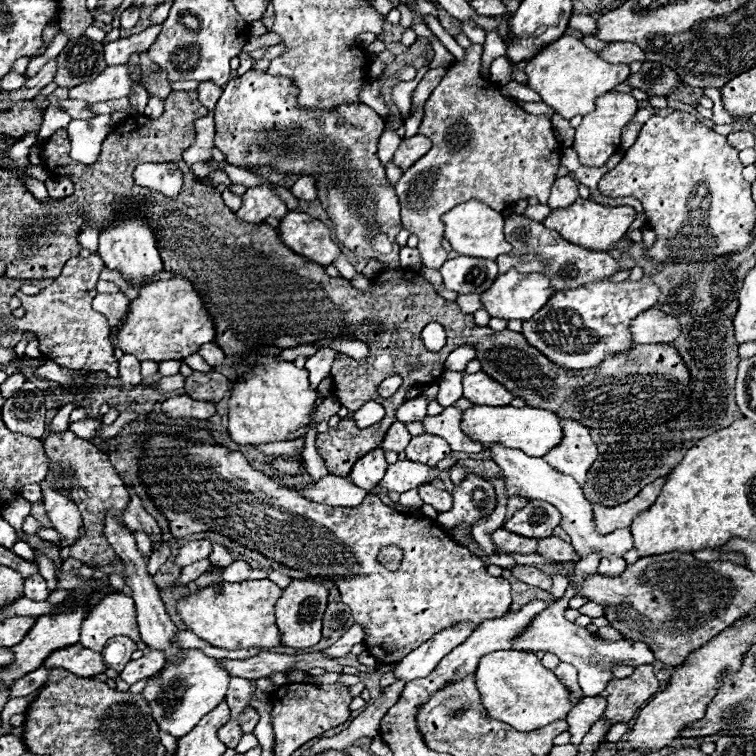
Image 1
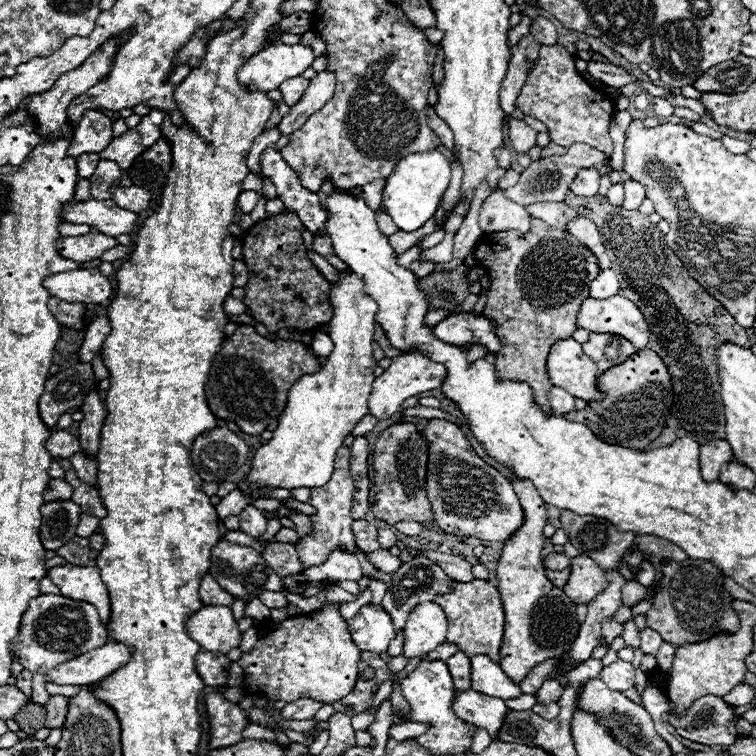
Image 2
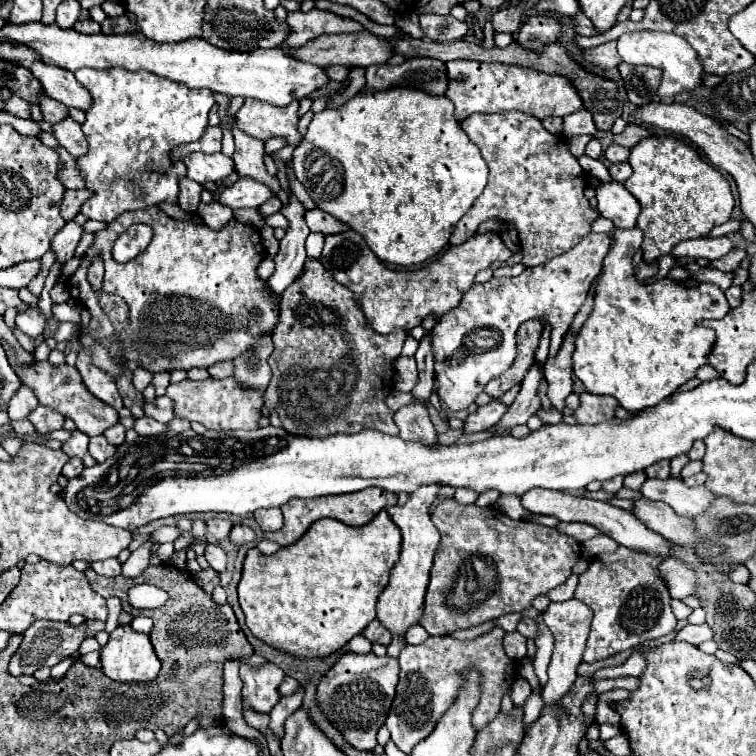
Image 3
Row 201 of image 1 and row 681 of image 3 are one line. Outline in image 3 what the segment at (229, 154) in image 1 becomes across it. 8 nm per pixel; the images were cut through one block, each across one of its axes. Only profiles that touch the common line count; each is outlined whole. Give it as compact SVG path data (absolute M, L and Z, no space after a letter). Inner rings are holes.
M346 652L320 680L316 688L316 702L332 722L336 730L342 732L348 744L360 752L372 752L376 742L376 732L384 726L388 716L394 690L398 684L398 660L396 658L378 658L370 654Z

